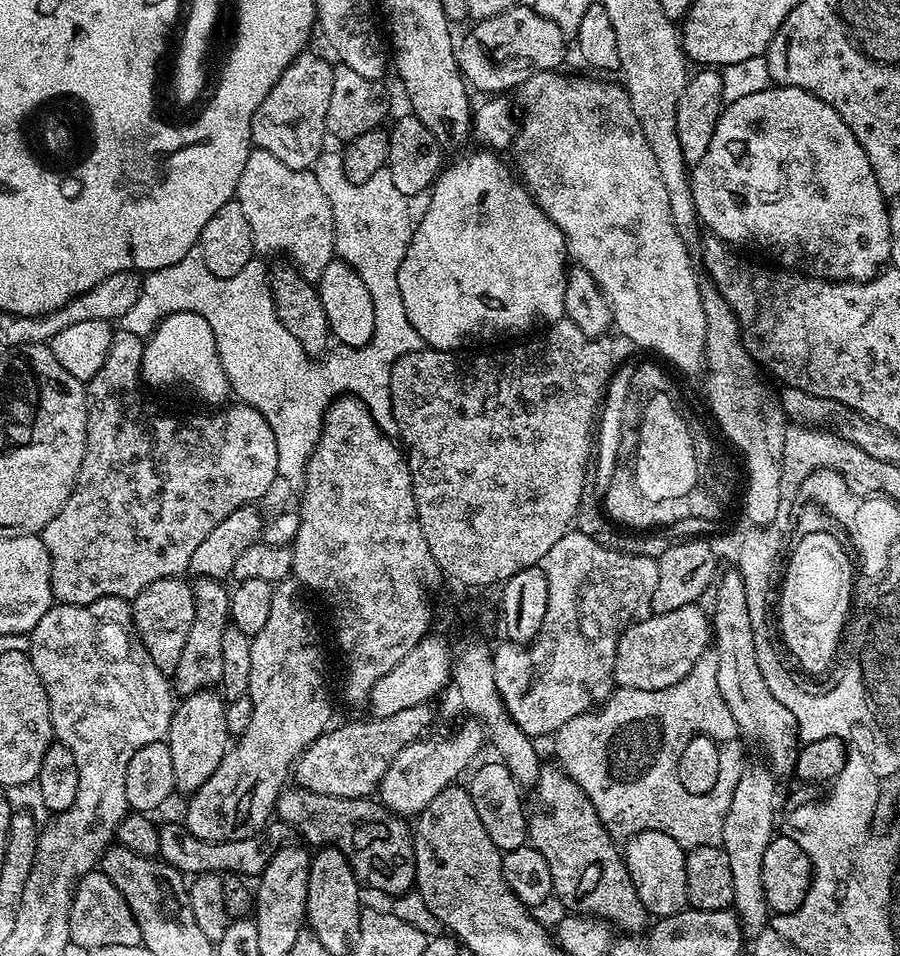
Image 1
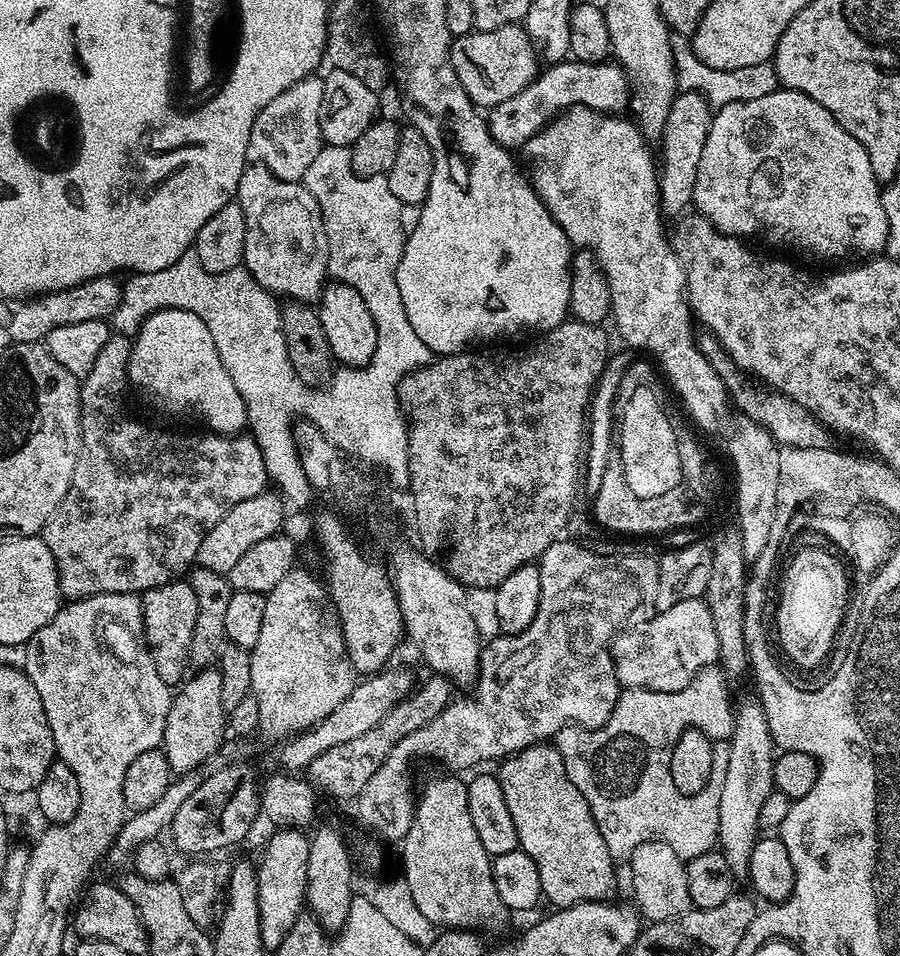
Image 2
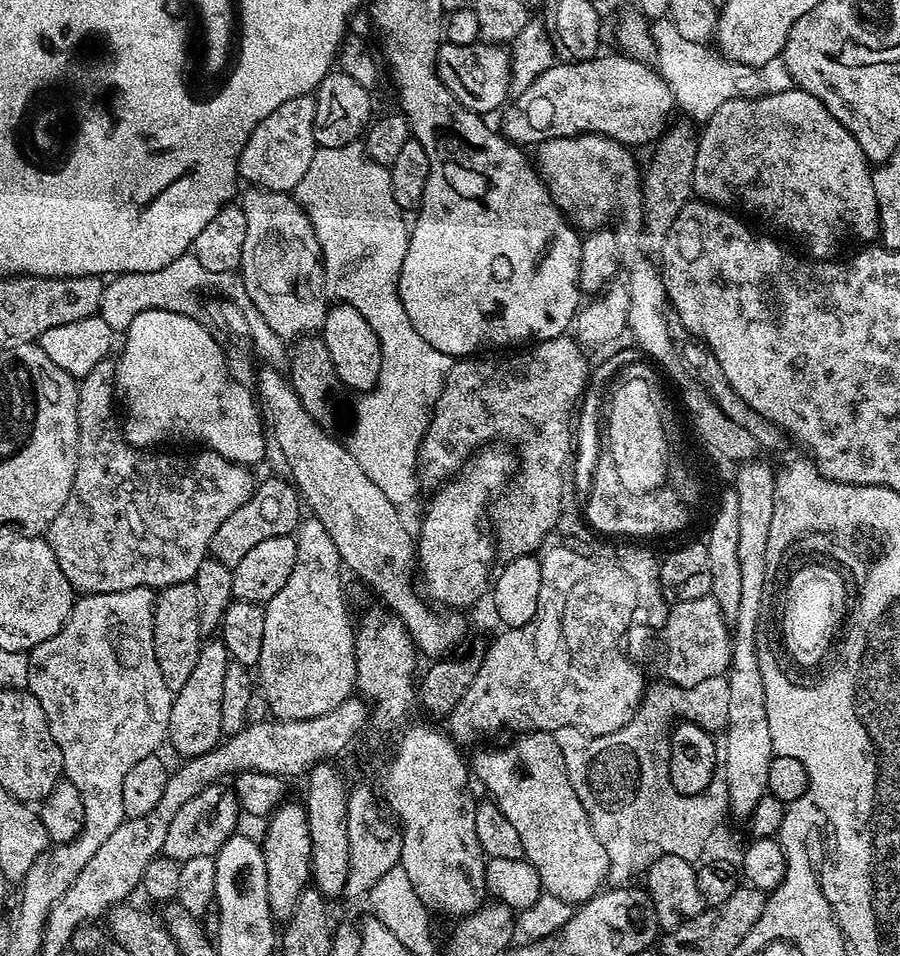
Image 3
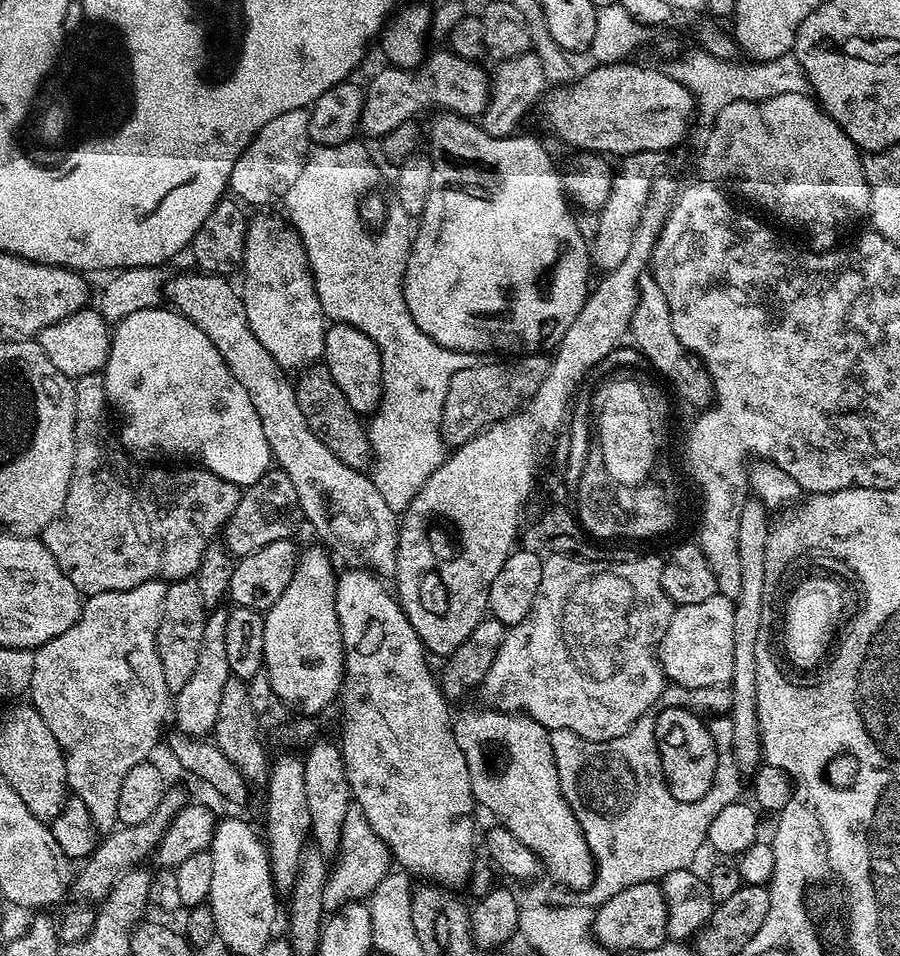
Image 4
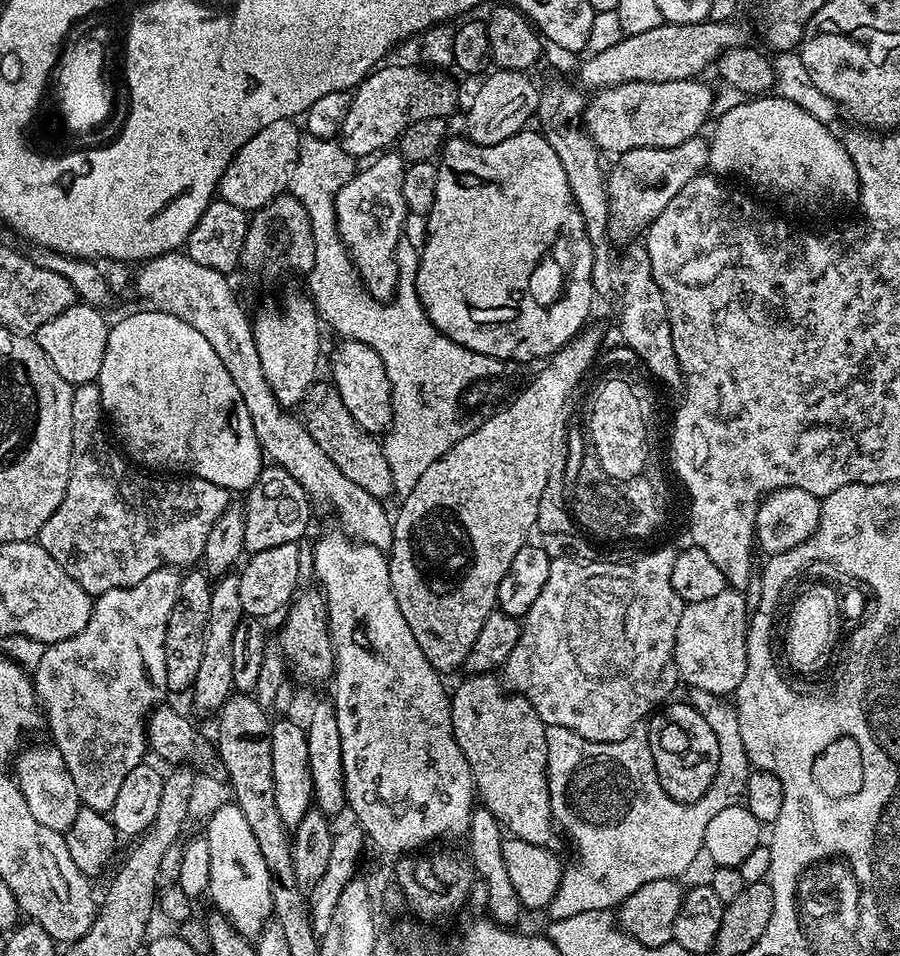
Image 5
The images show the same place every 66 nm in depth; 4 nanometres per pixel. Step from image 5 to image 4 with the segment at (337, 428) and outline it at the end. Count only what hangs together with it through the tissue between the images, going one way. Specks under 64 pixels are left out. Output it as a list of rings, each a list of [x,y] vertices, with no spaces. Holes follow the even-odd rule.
[[[309,366],[295,377],[294,387],[298,410],[302,410],[306,426],[310,426],[310,430],[322,442],[322,446],[326,446],[326,450],[330,450],[330,454],[334,454],[338,462],[344,462],[346,466],[359,470],[367,469],[374,457],[365,425],[350,406],[350,402],[346,402],[346,394],[338,390],[338,382],[334,382],[330,370],[323,366]]]

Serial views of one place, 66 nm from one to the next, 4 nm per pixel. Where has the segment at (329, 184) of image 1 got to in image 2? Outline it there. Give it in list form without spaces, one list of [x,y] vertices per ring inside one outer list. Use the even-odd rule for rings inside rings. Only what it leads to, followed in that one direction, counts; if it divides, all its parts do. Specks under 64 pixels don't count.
[[[333,144],[321,147],[318,158],[310,162],[310,170],[306,170],[302,183],[314,202],[318,202],[322,214],[328,243],[328,276],[337,284],[350,286],[362,296],[362,302],[366,302],[370,318],[374,318],[374,326],[378,330],[378,346],[374,346],[374,358],[364,365],[364,384],[348,388],[348,396],[352,396],[352,392],[384,392],[384,396],[396,396],[392,404],[400,404],[397,388],[404,376],[409,376],[415,368],[423,368],[432,363],[434,359],[426,342],[422,342],[422,338],[414,334],[414,326],[410,326],[396,281],[396,271],[406,239],[406,224],[404,228],[404,220],[400,217],[401,202],[394,198],[394,194],[390,194],[387,175],[357,176],[352,169],[351,147],[343,148]],[[368,372],[376,372],[376,376],[372,376],[372,384],[368,384]]]

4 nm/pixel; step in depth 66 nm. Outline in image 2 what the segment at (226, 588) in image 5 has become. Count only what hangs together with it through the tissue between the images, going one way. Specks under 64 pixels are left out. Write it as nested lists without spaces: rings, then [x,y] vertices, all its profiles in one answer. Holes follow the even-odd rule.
[[[209,666],[196,671],[179,685],[172,697],[170,714],[166,714],[166,730],[162,750],[173,773],[199,768],[226,740],[226,713],[222,706],[222,674],[219,667]]]

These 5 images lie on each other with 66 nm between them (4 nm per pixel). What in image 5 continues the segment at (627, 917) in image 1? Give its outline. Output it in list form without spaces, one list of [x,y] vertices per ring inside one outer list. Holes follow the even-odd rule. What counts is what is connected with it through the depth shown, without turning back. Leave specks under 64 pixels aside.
[[[472,674],[450,696],[454,738],[472,771],[472,783],[478,800],[488,808],[509,837],[530,842],[548,850],[552,845],[554,821],[548,793],[548,759],[546,758],[546,725],[540,721],[534,706],[524,696],[509,694],[505,685],[492,674]]]

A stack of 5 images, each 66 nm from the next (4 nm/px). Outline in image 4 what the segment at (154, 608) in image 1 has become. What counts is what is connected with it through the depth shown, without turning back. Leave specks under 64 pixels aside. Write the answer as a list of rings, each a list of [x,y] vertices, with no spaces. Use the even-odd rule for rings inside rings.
[[[195,578],[173,580],[168,584],[166,598],[162,602],[156,649],[169,693],[180,692],[182,686],[186,686],[186,682],[194,675],[194,665],[198,663],[198,649],[202,646],[202,630],[208,614],[209,609],[205,608],[202,602],[202,593],[198,590]]]

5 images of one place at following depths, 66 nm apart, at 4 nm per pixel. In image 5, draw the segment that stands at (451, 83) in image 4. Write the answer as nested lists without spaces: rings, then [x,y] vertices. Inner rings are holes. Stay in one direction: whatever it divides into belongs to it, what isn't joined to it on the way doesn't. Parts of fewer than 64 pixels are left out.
[[[387,64],[377,67],[351,93],[350,110],[346,110],[346,122],[342,122],[338,143],[353,158],[372,156],[391,144],[393,147],[414,122],[435,116],[448,118],[456,108],[456,92],[444,77],[447,75],[424,66],[415,68],[412,64]]]

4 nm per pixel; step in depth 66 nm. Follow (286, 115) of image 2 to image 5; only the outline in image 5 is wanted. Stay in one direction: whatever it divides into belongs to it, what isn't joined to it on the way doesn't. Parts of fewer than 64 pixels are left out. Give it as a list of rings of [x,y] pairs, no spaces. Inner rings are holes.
[[[292,120],[270,122],[266,130],[258,130],[242,150],[226,166],[218,185],[219,199],[225,200],[230,206],[238,206],[246,213],[257,212],[273,198],[287,189],[292,168],[296,164],[296,155],[300,149],[301,129],[295,128]]]

